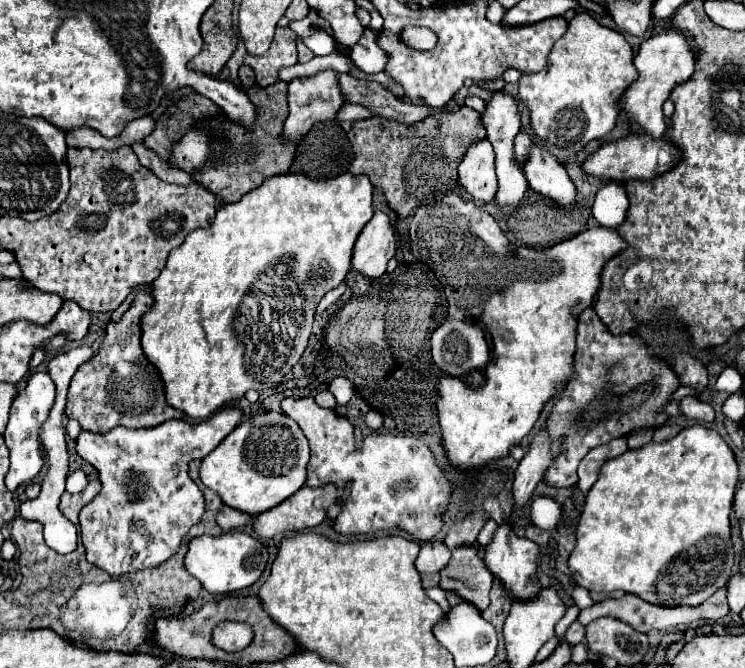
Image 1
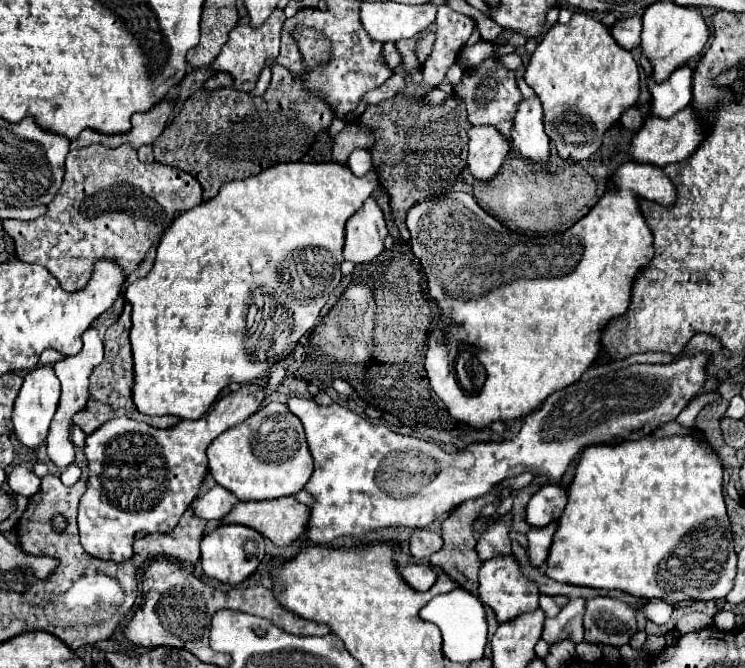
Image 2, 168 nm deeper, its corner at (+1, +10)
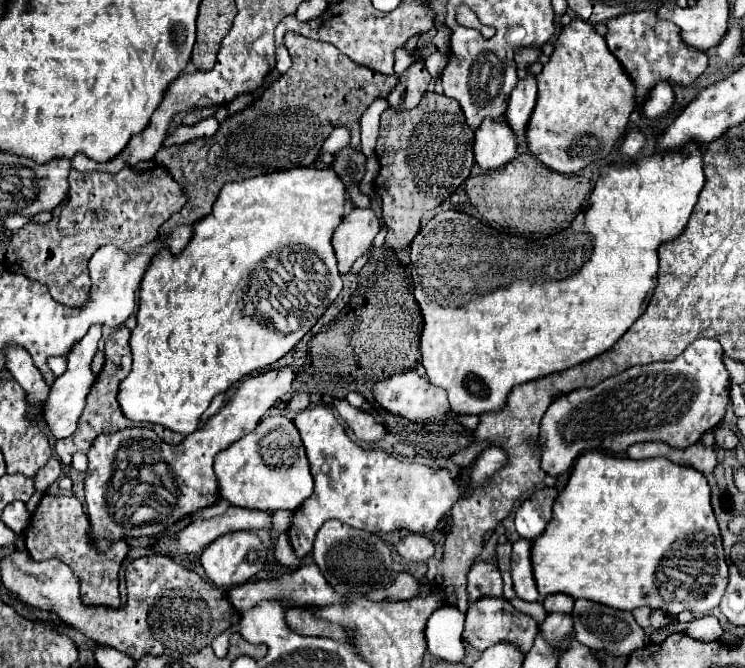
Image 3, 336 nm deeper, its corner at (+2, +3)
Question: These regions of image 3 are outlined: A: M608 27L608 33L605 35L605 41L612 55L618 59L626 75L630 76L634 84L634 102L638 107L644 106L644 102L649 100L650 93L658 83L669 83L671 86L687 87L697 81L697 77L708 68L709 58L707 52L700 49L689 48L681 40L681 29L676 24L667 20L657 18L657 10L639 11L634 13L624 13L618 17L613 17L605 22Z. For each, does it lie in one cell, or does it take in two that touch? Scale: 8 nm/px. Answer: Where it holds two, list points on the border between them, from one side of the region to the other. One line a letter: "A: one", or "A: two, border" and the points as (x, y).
A: one

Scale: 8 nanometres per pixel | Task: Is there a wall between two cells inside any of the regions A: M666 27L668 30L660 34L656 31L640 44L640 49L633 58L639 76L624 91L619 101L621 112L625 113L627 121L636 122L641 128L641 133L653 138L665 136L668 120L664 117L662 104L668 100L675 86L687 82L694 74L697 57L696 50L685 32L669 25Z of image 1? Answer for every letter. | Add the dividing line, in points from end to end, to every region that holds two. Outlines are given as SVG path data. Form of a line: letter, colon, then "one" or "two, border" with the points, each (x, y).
A: one

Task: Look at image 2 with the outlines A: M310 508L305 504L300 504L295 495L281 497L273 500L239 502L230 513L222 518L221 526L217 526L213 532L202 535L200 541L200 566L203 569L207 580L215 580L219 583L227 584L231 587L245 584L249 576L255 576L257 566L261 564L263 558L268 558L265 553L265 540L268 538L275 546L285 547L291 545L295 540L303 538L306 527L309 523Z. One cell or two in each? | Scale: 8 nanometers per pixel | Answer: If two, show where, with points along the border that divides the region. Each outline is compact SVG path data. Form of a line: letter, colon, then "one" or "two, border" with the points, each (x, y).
A: two, border (223, 524), (230, 522), (248, 525), (266, 538)

